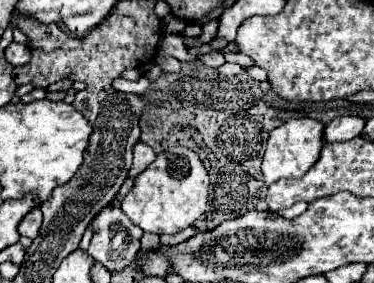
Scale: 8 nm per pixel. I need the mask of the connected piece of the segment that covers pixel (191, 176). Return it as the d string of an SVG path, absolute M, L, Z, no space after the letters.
M170 146L156 156L156 160L134 178L134 186L122 200L122 212L144 232L176 234L192 226L208 206L208 172L202 158L184 146Z

